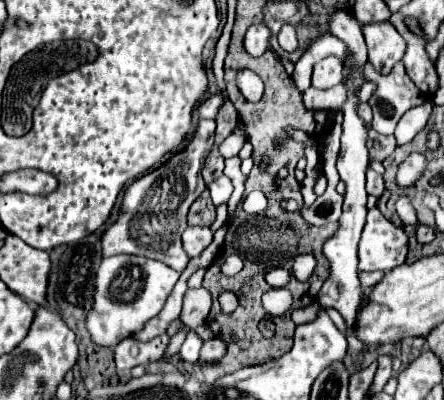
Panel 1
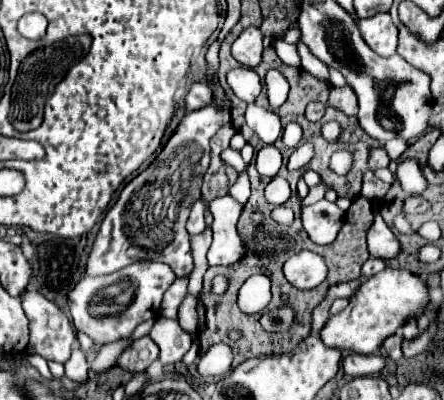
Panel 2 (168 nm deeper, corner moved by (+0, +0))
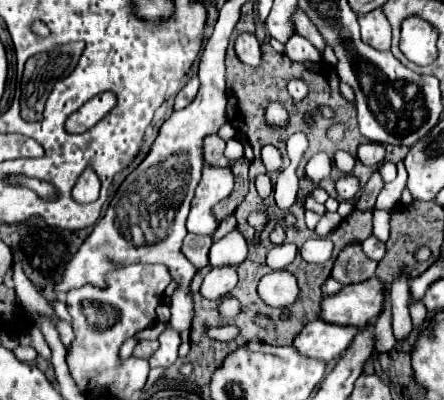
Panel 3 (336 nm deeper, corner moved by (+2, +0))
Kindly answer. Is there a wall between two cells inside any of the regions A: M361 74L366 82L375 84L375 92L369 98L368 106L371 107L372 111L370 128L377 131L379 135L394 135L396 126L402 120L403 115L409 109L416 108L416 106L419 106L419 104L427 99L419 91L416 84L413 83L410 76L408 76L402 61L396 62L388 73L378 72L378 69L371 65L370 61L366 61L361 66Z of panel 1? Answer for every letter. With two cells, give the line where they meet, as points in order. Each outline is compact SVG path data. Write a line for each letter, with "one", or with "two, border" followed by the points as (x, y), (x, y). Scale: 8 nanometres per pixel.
A: one

